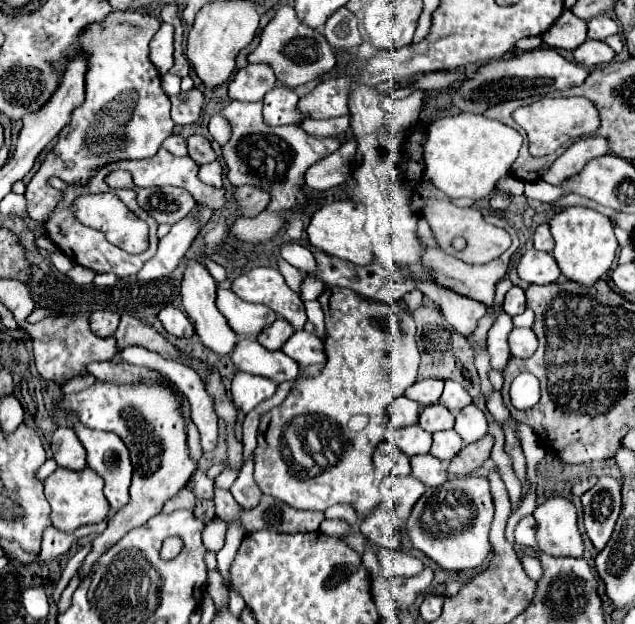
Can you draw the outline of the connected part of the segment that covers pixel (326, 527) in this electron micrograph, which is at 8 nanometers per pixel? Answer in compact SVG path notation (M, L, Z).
M325 519L321 523L321 531L325 535L337 535L337 537L341 537L341 535L349 533L349 525L345 521L341 521L341 519Z

